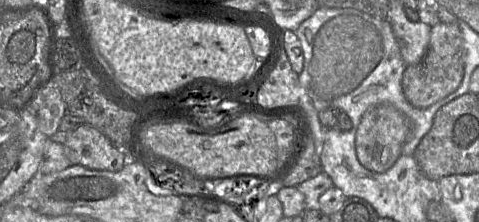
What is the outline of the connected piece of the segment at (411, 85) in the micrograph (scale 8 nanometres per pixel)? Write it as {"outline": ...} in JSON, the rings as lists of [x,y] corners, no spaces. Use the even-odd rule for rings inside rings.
{"outline":[[[440,22],[431,28],[428,50],[422,61],[405,69],[402,89],[412,106],[425,109],[453,93],[460,86],[463,76],[463,41],[458,22]]]}

